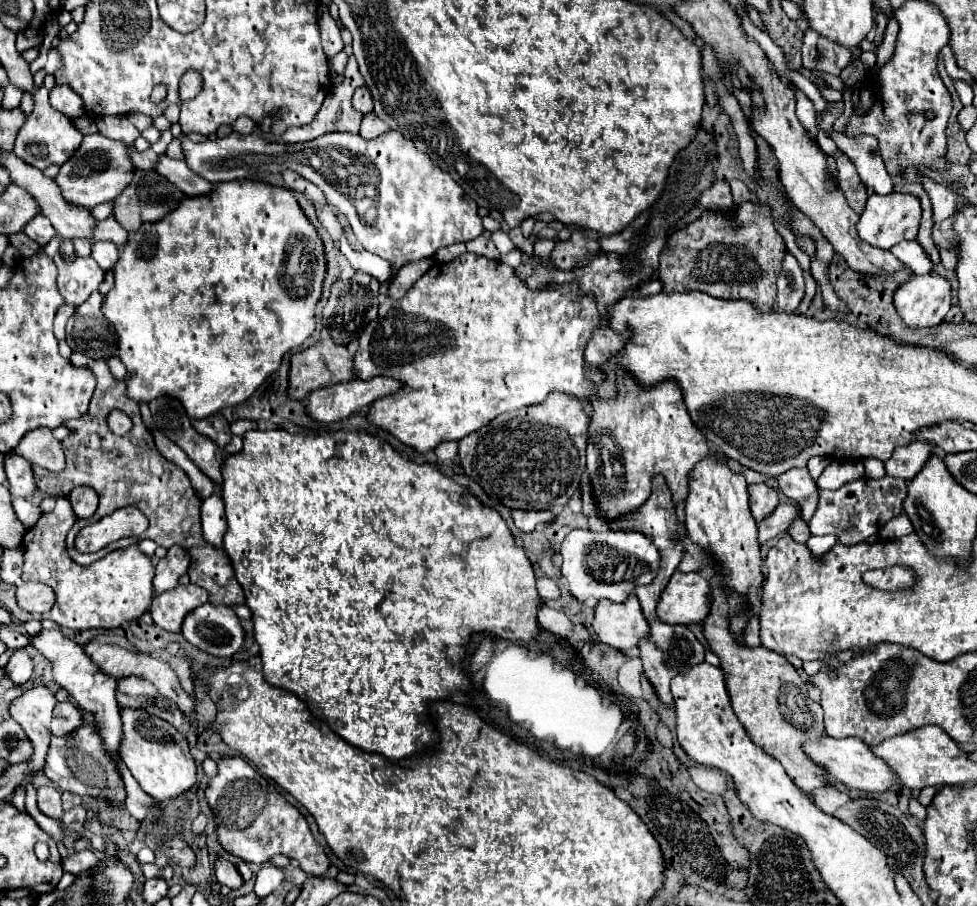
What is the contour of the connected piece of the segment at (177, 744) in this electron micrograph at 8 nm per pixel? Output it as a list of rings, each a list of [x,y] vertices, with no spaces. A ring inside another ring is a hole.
[[[121,708],[119,714],[123,720],[119,756],[131,770],[133,778],[141,784],[141,788],[157,802],[171,800],[181,792],[189,790],[195,784],[195,762],[193,756],[189,754],[189,746],[183,732],[179,732],[177,728],[173,728],[171,724],[157,716],[151,716],[145,710]]]

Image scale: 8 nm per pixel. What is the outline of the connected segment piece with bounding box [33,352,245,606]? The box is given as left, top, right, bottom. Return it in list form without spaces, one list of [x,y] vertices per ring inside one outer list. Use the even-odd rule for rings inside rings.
[[[77,352],[69,360],[73,366],[93,370],[93,374],[97,378],[97,386],[95,386],[95,392],[93,392],[93,398],[91,398],[91,404],[87,410],[87,418],[83,416],[83,418],[67,422],[67,428],[71,428],[71,438],[63,440],[67,468],[57,474],[57,472],[47,472],[41,466],[33,466],[37,486],[41,492],[45,492],[49,496],[69,494],[73,490],[73,486],[91,486],[99,494],[99,508],[95,512],[95,520],[101,520],[105,514],[111,514],[111,512],[125,508],[125,506],[139,508],[143,512],[143,516],[147,516],[147,520],[149,520],[149,528],[141,536],[131,536],[131,538],[127,538],[127,542],[111,542],[109,546],[105,546],[97,552],[91,552],[91,554],[81,554],[75,548],[75,536],[79,534],[81,528],[89,526],[89,524],[77,524],[67,534],[69,556],[77,564],[93,564],[95,560],[103,558],[105,554],[109,554],[113,550],[127,548],[129,544],[139,544],[143,538],[149,538],[155,542],[175,542],[175,544],[187,548],[189,554],[193,556],[193,560],[197,560],[197,564],[201,564],[201,576],[191,576],[191,582],[209,592],[209,602],[223,604],[223,606],[243,604],[245,596],[243,596],[239,582],[235,580],[235,572],[231,568],[229,558],[225,558],[223,550],[215,550],[201,536],[201,520],[199,520],[201,500],[199,500],[199,496],[195,494],[187,474],[171,460],[165,460],[161,456],[161,452],[157,450],[151,432],[145,428],[145,424],[141,420],[139,404],[133,402],[125,394],[125,382],[119,382],[113,378],[105,360],[93,360],[93,358],[89,358],[85,354],[77,354]],[[113,408],[125,410],[125,414],[133,420],[133,428],[125,436],[113,434],[107,426],[107,416]]]

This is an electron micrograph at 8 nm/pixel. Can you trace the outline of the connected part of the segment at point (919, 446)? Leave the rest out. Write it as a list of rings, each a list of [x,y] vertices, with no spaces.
[[[913,440],[909,442],[909,446],[899,446],[897,450],[893,450],[891,458],[885,462],[885,472],[889,476],[897,476],[911,482],[921,472],[933,452],[935,444],[927,440]]]

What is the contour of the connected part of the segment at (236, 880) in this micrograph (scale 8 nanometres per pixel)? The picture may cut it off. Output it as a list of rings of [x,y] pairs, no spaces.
[[[219,858],[215,862],[215,876],[217,876],[219,884],[229,886],[231,890],[239,890],[243,886],[243,878],[241,878],[237,866],[225,858]]]

